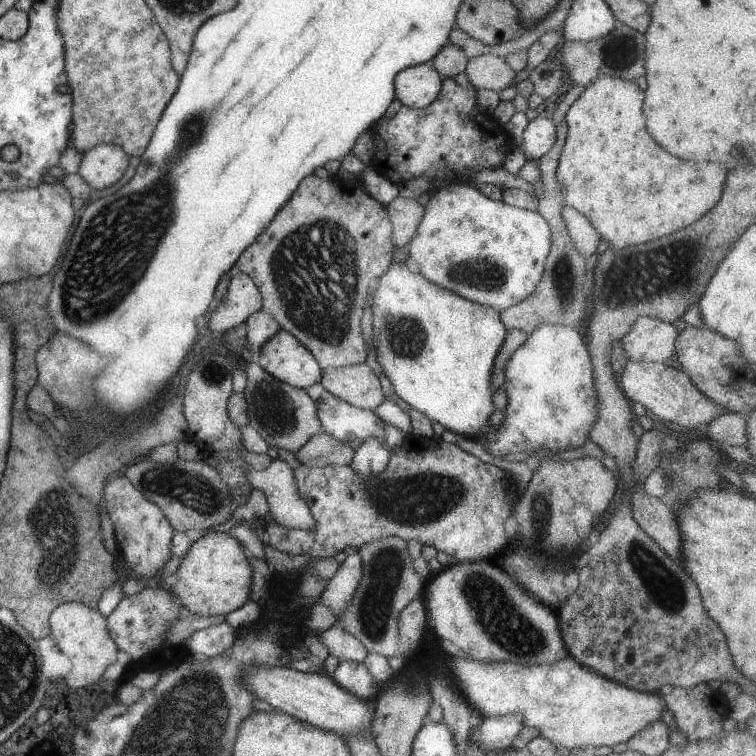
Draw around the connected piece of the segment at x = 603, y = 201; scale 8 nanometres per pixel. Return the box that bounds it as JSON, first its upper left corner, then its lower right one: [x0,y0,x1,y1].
[557,76,728,250]

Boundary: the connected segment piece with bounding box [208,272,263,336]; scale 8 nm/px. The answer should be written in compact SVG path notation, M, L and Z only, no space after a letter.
M237 272L231 278L220 306L211 312L208 328L221 336L262 308L263 298L259 288L250 276Z

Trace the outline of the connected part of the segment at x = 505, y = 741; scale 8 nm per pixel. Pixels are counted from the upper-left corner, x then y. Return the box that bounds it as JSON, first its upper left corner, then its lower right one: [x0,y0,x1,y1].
[469,715,524,755]

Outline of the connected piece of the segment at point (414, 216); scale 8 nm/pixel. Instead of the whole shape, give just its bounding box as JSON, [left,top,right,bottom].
[386,196,425,248]

